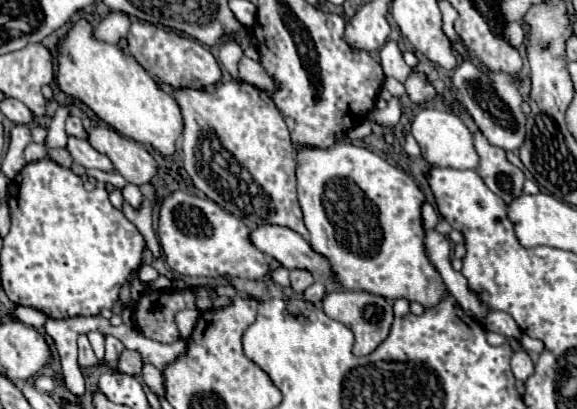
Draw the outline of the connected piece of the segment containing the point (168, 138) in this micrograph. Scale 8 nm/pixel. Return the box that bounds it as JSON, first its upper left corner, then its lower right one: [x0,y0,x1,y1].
[59,20,183,156]

